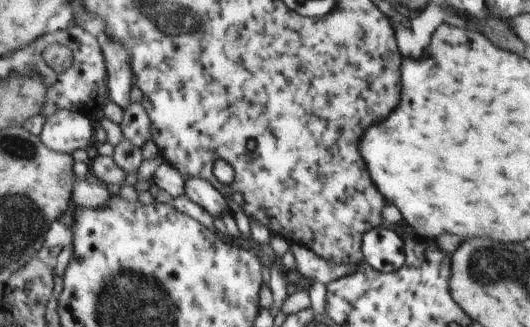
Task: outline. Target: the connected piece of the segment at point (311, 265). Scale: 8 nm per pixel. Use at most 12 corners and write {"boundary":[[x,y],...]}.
{"boundary":[[291,243],[298,272],[324,285],[358,268],[328,262],[306,245]]}

